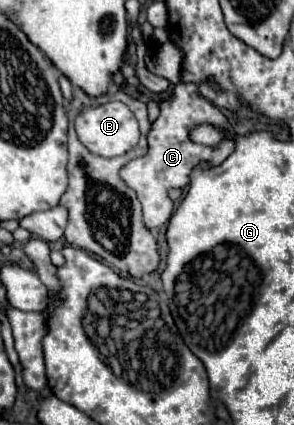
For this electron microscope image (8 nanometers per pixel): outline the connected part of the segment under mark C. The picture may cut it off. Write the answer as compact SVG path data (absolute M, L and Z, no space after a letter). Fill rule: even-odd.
M178 82L174 86L172 96L168 100L160 102L160 116L152 124L152 130L148 134L148 144L150 144L148 154L142 156L142 158L136 158L132 162L128 162L126 168L122 170L122 180L132 190L136 190L138 200L142 202L144 222L146 222L146 226L150 230L156 228L156 226L164 226L170 220L170 216L172 216L174 204L168 198L168 190L170 188L186 188L188 182L190 182L190 170L198 162L206 160L210 164L220 164L222 160L226 160L226 156L234 148L230 140L222 140L222 144L216 146L216 148L208 148L208 146L190 142L190 138L188 138L190 128L194 124L202 124L202 122L208 122L208 124L214 124L214 126L218 126L218 128L222 128L226 132L232 132L226 116L216 106L212 106L208 100L204 100L198 94L198 90L196 90L194 84Z

